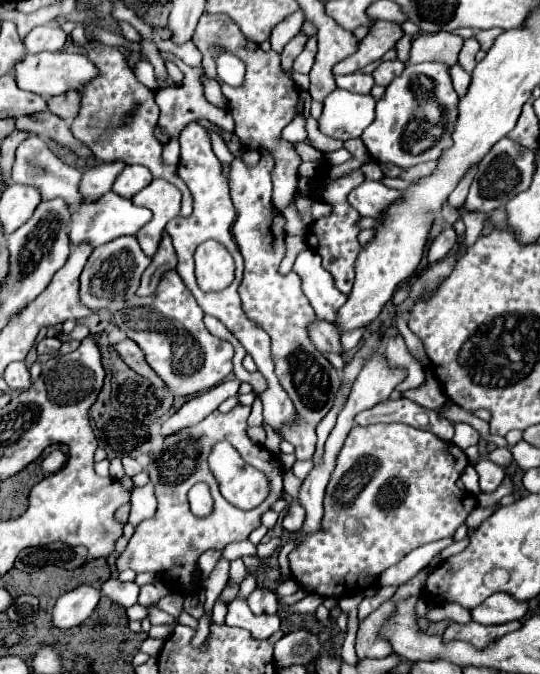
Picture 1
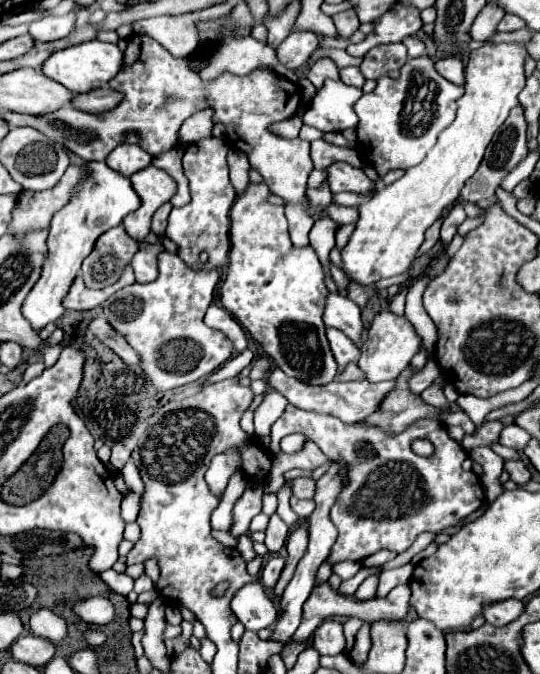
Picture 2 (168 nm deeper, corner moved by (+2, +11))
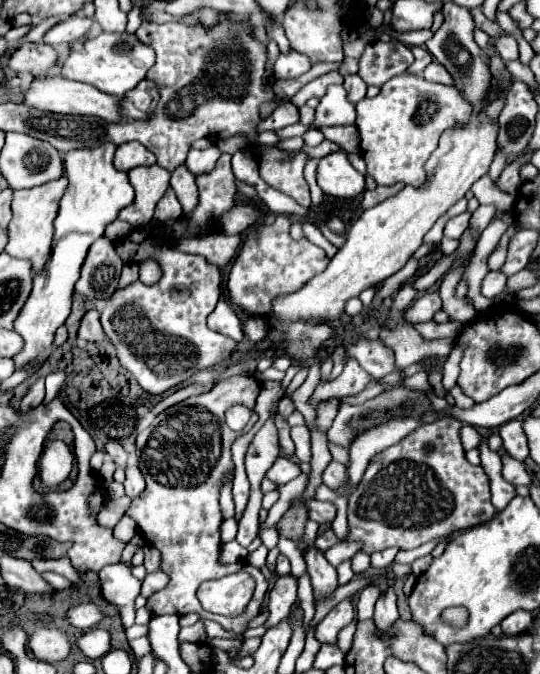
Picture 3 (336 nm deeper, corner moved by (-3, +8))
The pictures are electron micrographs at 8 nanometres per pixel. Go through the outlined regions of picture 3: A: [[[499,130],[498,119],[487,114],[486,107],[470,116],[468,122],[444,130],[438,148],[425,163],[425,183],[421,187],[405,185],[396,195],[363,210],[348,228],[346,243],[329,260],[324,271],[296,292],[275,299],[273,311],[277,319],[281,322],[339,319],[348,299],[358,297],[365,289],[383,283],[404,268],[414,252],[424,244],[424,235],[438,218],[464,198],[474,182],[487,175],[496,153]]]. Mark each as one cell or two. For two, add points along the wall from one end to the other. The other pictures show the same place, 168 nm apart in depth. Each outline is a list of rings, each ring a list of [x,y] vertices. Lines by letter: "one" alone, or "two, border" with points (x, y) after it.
A: one

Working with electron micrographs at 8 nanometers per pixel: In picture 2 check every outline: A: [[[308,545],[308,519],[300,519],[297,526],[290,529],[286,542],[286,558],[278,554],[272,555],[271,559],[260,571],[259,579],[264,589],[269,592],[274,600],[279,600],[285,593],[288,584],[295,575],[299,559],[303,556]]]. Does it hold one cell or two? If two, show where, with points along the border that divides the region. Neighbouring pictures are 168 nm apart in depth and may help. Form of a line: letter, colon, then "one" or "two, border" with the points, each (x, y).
A: two, border (286, 558), (279, 575), (270, 592)

